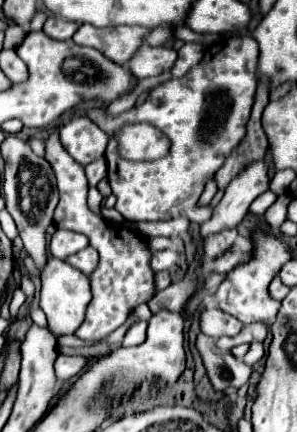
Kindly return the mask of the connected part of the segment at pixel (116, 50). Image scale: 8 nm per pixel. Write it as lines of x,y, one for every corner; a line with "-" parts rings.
84,23
74,33
72,39
78,45
86,45
86,47
94,47
94,49
102,51
114,63
124,65
136,53
136,49
142,45
142,37
148,31
150,29
144,29
144,27
128,27
128,25
96,29
96,27

